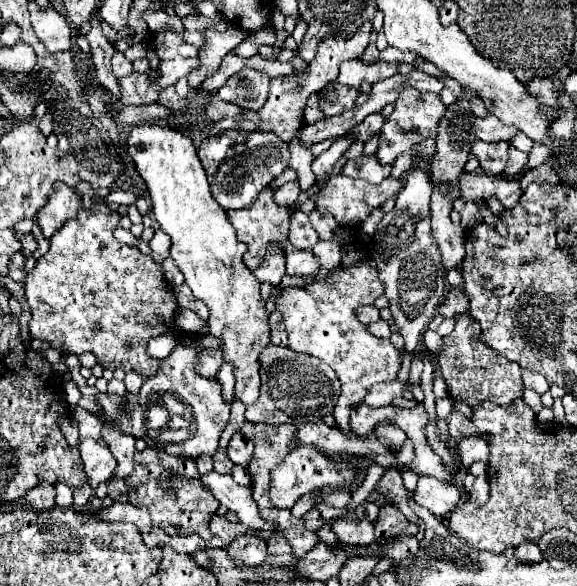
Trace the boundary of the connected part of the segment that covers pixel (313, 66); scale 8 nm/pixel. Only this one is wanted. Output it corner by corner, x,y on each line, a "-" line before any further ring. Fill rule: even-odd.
362,24
358,28
358,32
352,38
344,38
344,36
328,36
323,38
318,44
316,58
308,63
305,72
296,72
296,78
288,80
288,78
272,78
270,82
270,94
268,100
264,104
264,108
258,110
260,114
260,124
254,126
250,120
240,118
238,116
238,130
262,130
262,132
274,132
276,136
280,136
282,140
292,140
292,132
296,132
296,128
300,128
302,124
302,108
306,104
308,94
318,92
320,88
326,86
326,82
334,80
338,76
338,66
342,64
342,60
350,60
350,58
358,58
366,49
366,44
370,42
370,32
372,32
372,24

